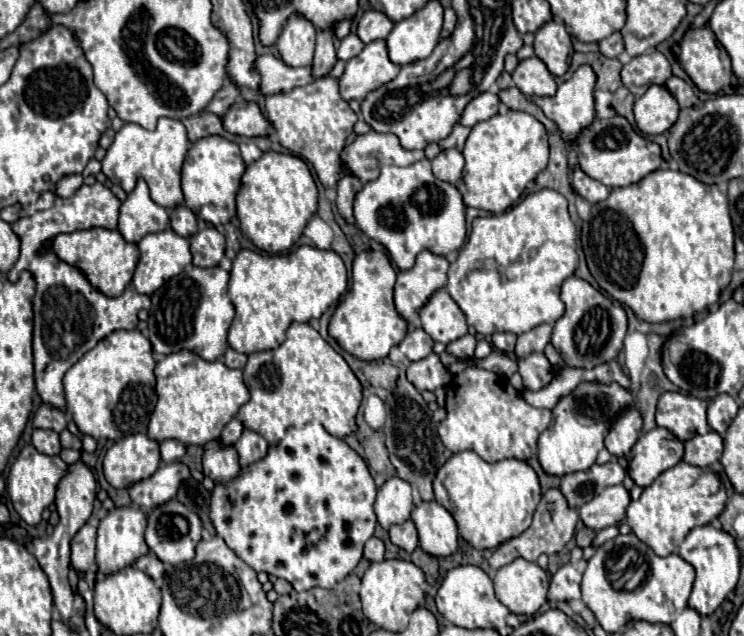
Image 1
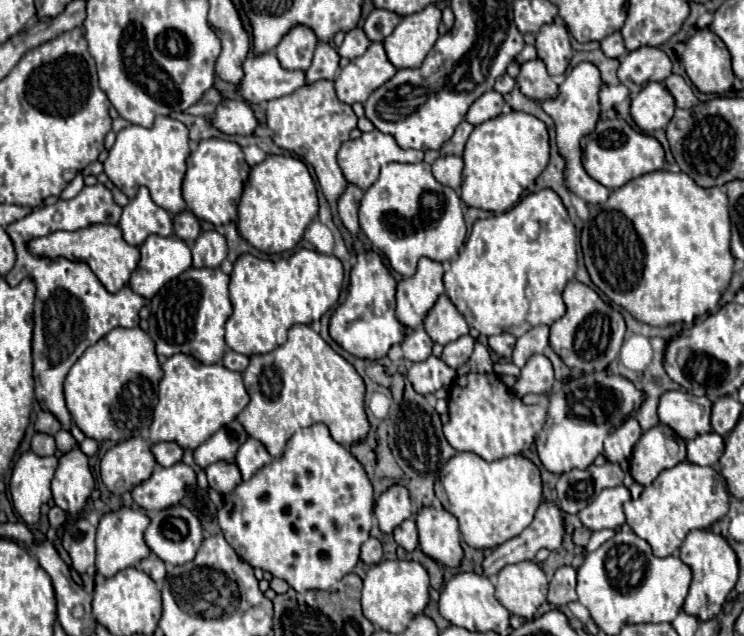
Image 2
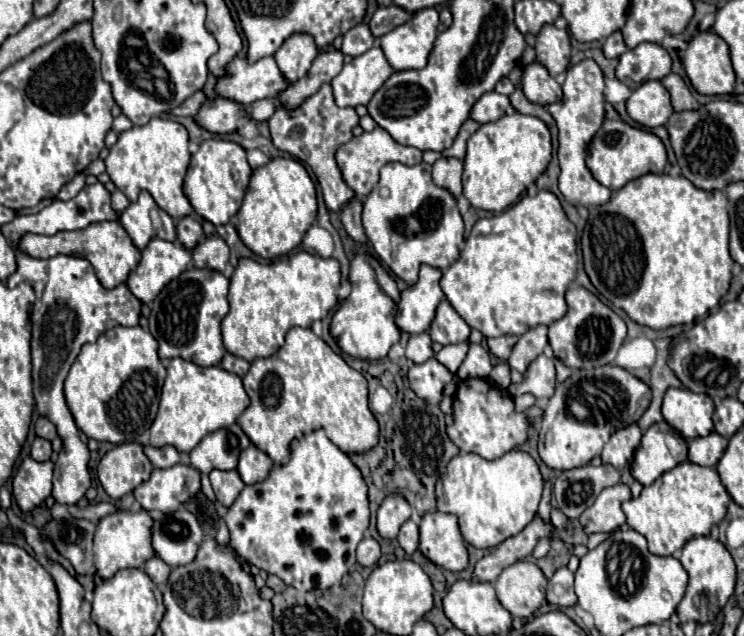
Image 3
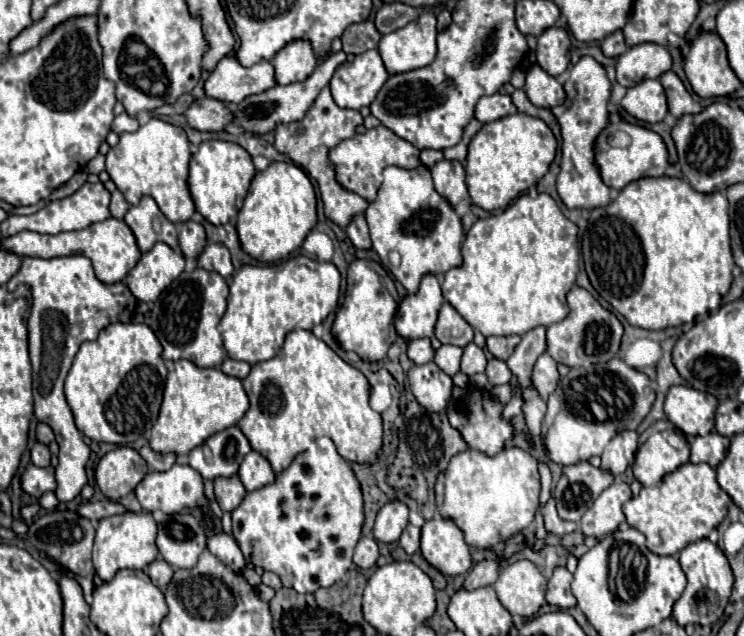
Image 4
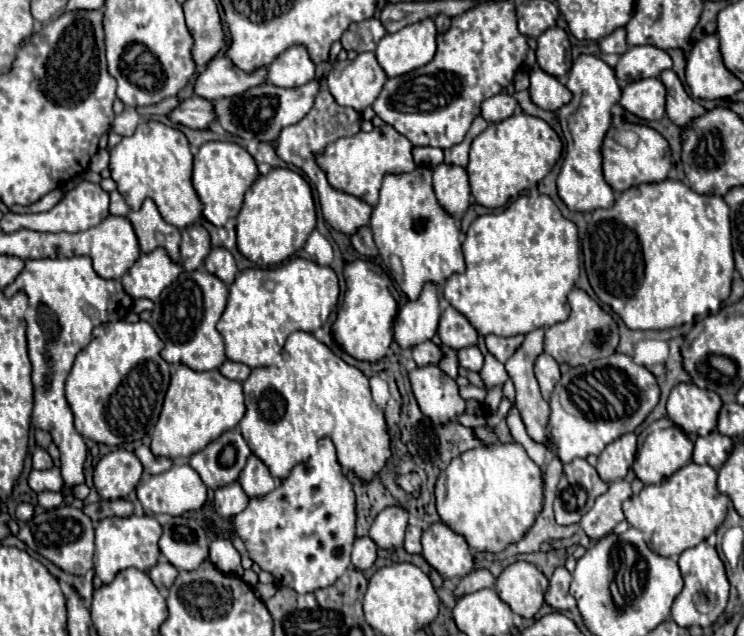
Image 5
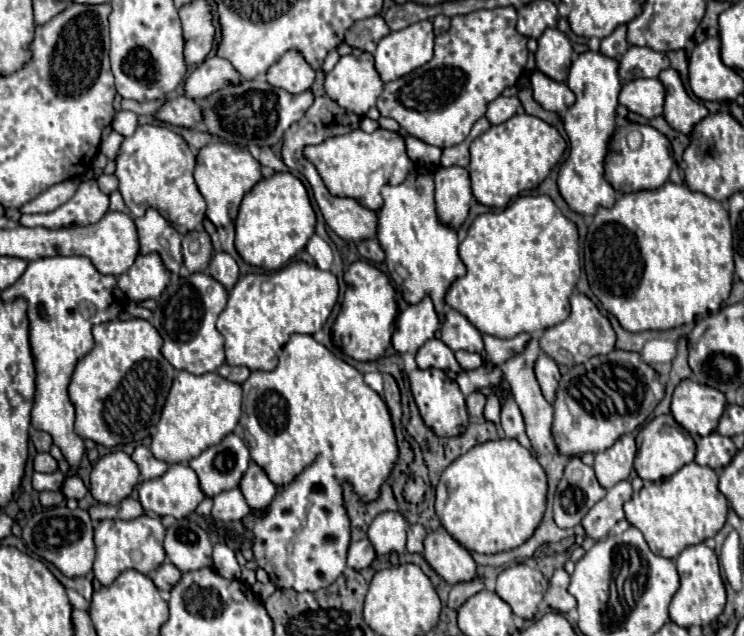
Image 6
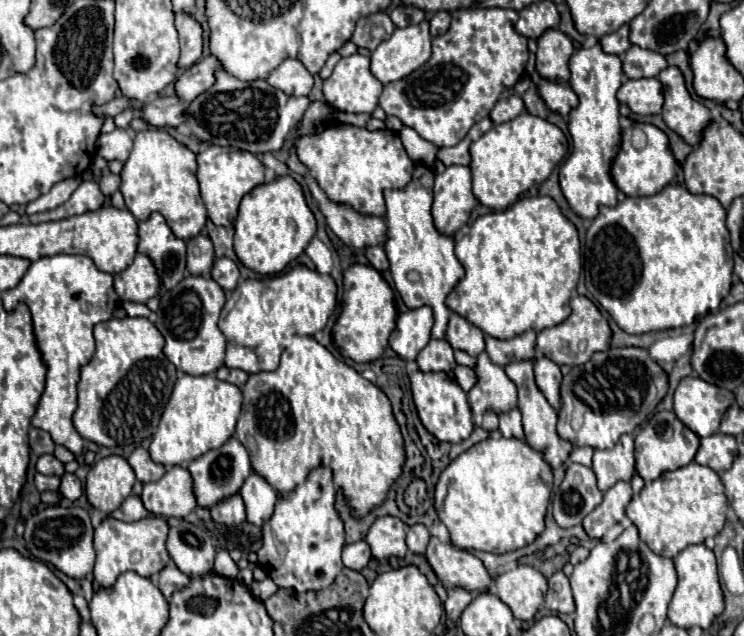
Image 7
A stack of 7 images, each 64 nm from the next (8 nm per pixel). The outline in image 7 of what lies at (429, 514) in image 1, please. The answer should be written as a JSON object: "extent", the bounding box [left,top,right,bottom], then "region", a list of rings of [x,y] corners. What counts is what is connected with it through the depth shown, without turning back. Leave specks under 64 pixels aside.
{"extent":[426,536,492,592],"region":[[[432,536],[428,542],[426,560],[446,590],[462,586],[474,592],[482,592],[488,590],[492,580],[484,564],[474,554],[454,546],[452,542],[440,542],[436,536]]]}

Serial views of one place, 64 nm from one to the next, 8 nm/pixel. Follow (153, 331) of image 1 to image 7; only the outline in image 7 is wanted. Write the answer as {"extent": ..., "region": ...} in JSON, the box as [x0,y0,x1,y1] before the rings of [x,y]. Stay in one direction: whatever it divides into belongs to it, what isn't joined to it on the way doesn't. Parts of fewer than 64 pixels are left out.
{"extent":[154,276,226,376],"region":[[[186,276],[176,288],[160,296],[154,324],[166,340],[164,354],[180,370],[192,376],[212,374],[224,364],[226,338],[218,330],[218,316],[226,302],[224,290],[210,276]]]}

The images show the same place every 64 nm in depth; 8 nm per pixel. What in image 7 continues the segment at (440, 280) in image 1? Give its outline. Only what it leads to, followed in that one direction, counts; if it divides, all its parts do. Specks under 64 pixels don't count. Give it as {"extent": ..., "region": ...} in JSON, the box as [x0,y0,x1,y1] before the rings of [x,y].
{"extent":[390,306,434,360],"region":[[[420,306],[400,314],[398,324],[390,336],[390,348],[404,360],[414,360],[428,344],[432,326],[434,314],[430,306]]]}

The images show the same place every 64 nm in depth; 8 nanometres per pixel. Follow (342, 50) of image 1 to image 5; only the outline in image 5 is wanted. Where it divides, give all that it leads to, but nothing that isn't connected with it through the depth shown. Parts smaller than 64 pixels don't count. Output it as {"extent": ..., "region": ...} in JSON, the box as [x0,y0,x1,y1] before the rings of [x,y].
{"extent":[342,18,386,52],"region":[[[378,18],[362,20],[352,24],[344,34],[342,34],[342,46],[346,52],[374,52],[376,44],[382,40],[386,34],[384,26],[380,24]]]}

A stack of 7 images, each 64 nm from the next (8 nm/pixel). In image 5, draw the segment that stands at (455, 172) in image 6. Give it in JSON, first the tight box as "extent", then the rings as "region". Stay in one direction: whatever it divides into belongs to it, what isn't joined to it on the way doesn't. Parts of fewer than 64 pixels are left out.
{"extent":[434,164,470,218],"region":[[[438,164],[434,170],[434,192],[440,204],[454,218],[460,218],[470,206],[470,186],[468,174],[462,166],[456,164]]]}

